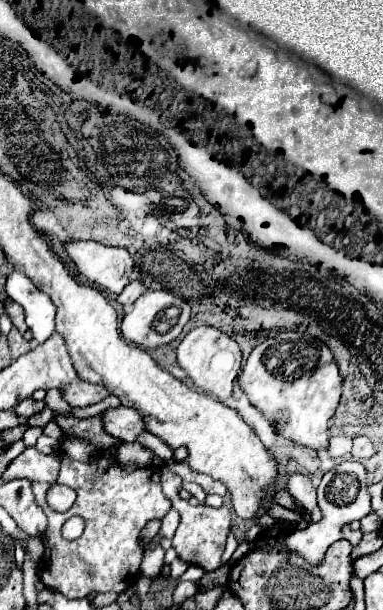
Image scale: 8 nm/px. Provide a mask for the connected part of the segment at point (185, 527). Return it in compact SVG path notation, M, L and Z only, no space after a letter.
M165 465L161 469L161 484L164 494L171 500L172 507L181 513L181 523L175 531L173 537L173 549L177 551L179 559L183 559L185 563L193 563L197 567L203 567L205 571L215 571L221 567L221 555L225 551L225 541L229 535L229 527L231 527L231 511L223 505L219 509L207 507L207 505L197 505L191 507L187 501L179 498L179 488L182 486L181 478L169 470Z

